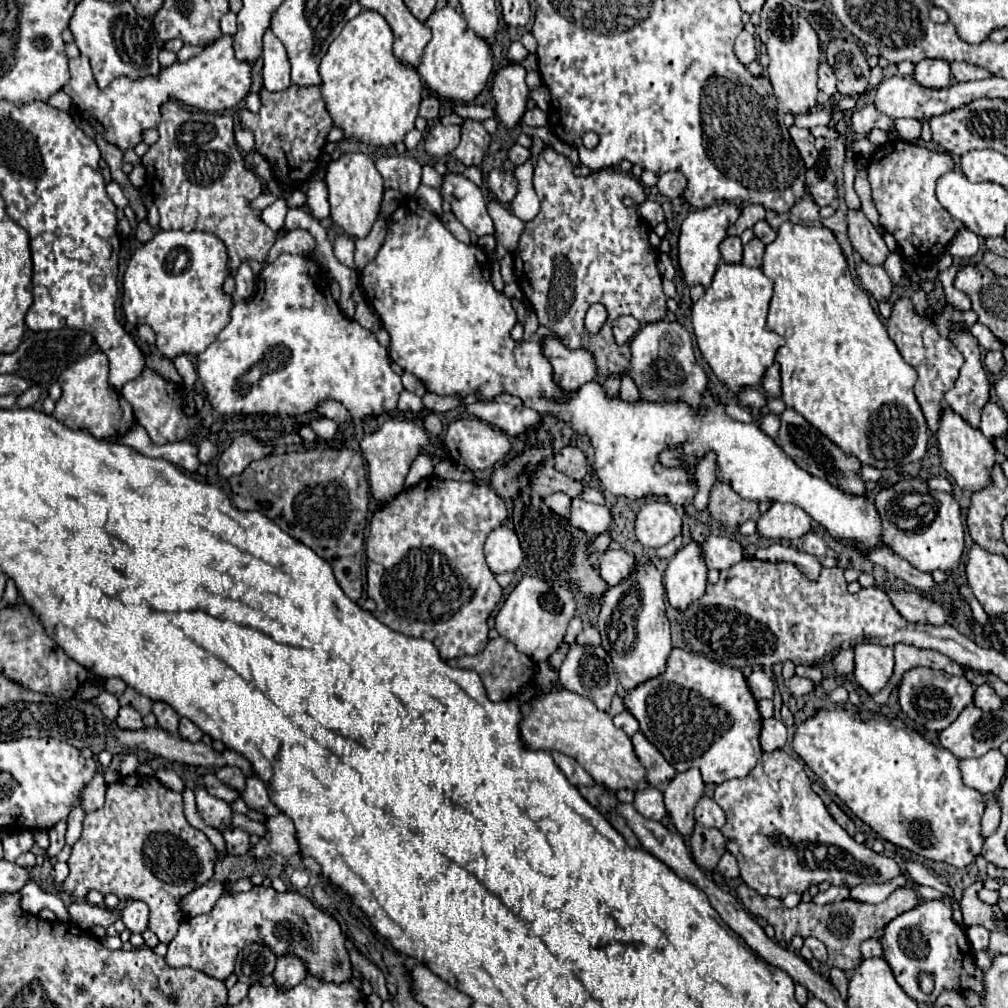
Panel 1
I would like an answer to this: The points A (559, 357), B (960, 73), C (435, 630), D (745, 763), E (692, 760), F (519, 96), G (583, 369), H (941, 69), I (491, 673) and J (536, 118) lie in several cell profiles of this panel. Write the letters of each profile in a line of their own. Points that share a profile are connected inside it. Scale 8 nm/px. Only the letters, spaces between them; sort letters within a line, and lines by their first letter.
A G
B
C
D E
F
H
I
J

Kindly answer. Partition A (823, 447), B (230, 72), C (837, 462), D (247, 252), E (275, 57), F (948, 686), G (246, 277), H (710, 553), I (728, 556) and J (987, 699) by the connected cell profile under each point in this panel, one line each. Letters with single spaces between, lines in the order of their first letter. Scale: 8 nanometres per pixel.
A C
B
D
E
F
G
H I
J

